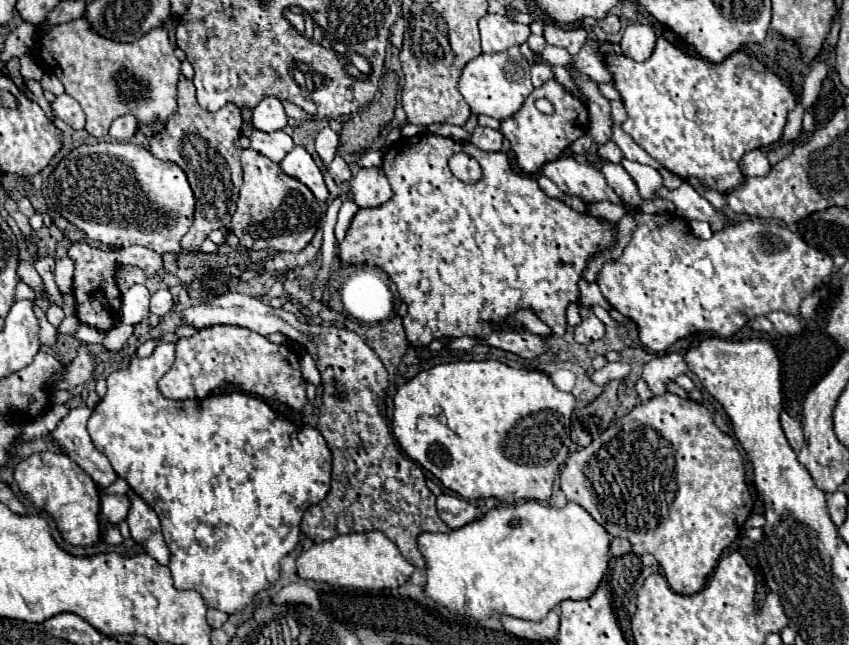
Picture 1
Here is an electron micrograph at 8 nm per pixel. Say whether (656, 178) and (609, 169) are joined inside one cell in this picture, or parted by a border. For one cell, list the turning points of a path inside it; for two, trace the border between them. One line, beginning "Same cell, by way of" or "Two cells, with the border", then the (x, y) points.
Two cells, with the border (621, 164), (628, 172), (628, 175), (634, 179), (634, 183), (638, 186), (643, 200)

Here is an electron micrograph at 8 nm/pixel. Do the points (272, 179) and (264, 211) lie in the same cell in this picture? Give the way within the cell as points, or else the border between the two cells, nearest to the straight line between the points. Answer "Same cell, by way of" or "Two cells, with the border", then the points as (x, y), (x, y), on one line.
Same cell, by way of (268, 198)

